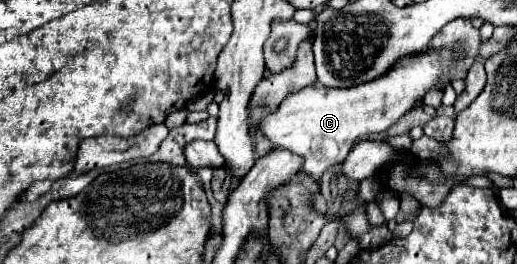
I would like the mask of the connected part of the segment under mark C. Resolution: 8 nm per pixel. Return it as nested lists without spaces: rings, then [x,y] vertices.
[[[455,46],[455,50],[441,50],[441,52],[429,52],[429,54],[417,54],[411,58],[399,60],[387,74],[383,74],[377,80],[371,80],[367,84],[351,86],[351,88],[325,88],[325,86],[309,86],[299,92],[289,94],[281,108],[275,114],[269,114],[261,122],[263,134],[279,148],[287,148],[293,154],[299,154],[303,158],[305,170],[315,180],[321,180],[325,170],[341,164],[351,146],[355,146],[359,140],[365,140],[369,134],[381,134],[387,132],[401,116],[409,114],[415,108],[415,102],[423,102],[427,92],[431,90],[445,90],[451,84],[451,74],[455,70],[455,62],[463,58],[463,46]]]

